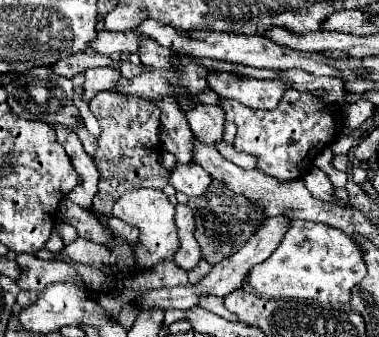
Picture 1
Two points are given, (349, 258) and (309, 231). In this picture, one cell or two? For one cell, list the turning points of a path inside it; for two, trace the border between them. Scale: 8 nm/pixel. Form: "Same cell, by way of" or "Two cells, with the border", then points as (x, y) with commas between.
Same cell, by way of (345, 261), (334, 247)

